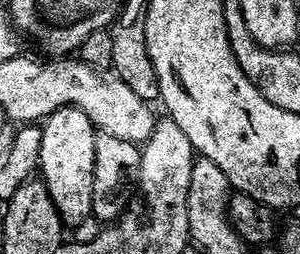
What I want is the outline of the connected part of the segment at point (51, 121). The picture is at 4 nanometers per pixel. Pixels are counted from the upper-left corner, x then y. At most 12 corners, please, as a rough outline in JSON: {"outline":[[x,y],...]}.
{"outline":[[76,106],[42,123],[41,181],[64,227],[92,217],[95,125]]}

